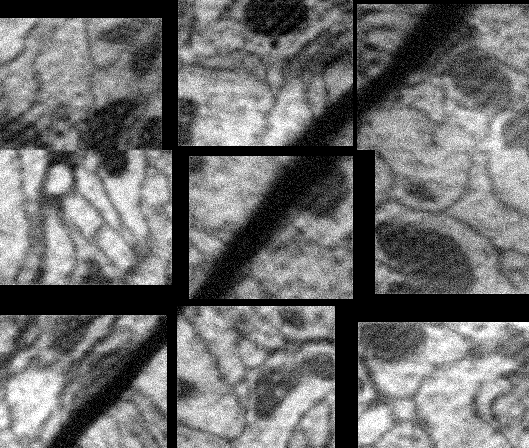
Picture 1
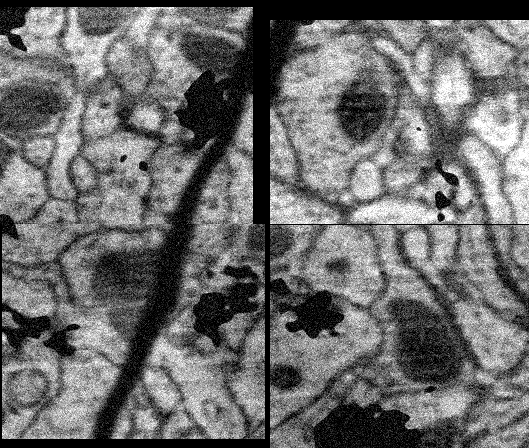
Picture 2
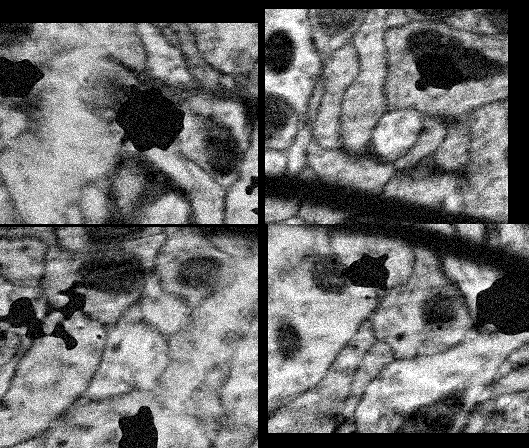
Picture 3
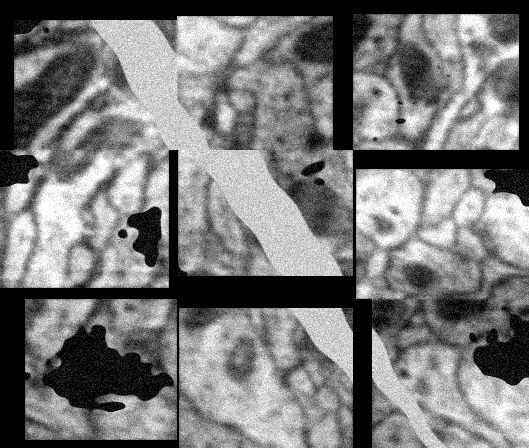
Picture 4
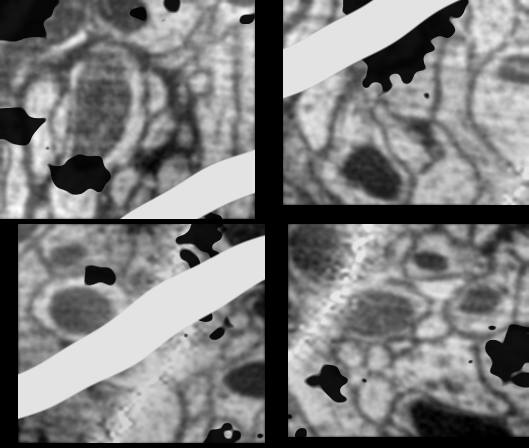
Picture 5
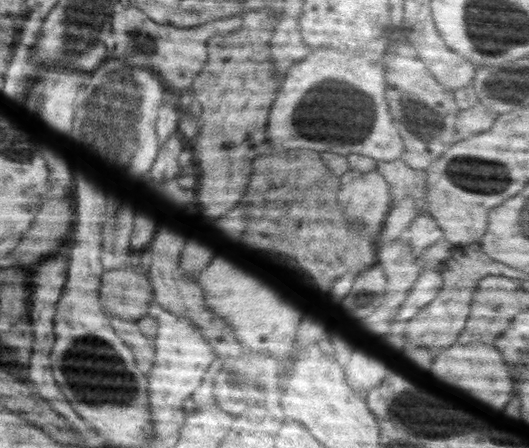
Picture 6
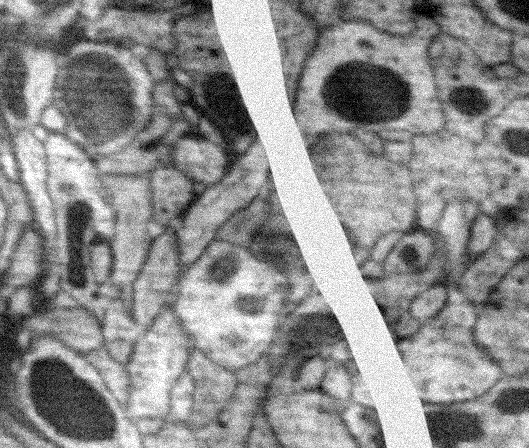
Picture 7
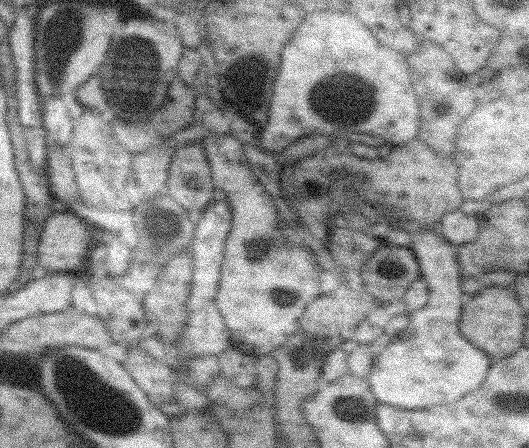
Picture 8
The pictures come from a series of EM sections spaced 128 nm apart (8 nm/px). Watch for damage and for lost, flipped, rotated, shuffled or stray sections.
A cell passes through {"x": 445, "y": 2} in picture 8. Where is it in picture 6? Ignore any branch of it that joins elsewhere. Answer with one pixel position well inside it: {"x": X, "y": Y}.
{"x": 418, "y": 27}

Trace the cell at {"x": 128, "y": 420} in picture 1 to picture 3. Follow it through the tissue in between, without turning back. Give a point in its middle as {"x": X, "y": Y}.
{"x": 380, "y": 354}

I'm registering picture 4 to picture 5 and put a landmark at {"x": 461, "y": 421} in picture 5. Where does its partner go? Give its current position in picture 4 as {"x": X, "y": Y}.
{"x": 449, "y": 423}

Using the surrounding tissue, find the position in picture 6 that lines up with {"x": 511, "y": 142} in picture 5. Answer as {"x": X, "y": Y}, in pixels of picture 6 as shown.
{"x": 232, "y": 331}

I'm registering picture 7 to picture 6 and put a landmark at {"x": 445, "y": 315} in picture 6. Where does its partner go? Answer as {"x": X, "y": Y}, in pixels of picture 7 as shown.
{"x": 481, "y": 285}

